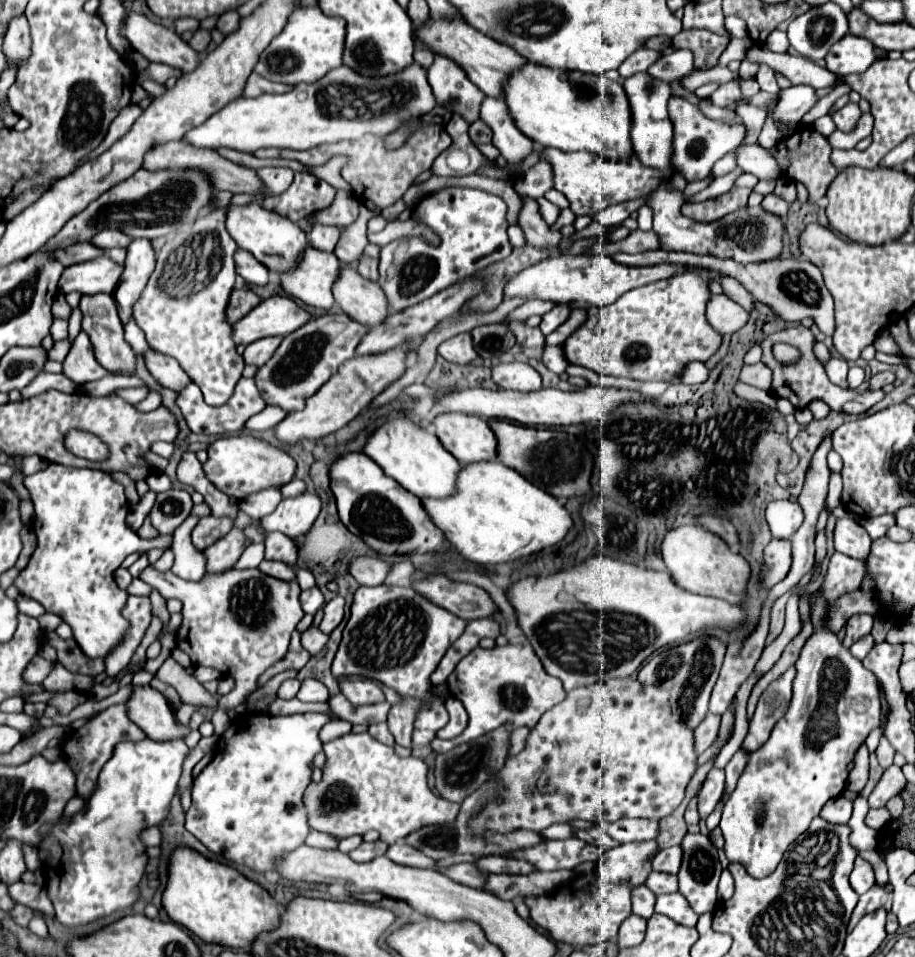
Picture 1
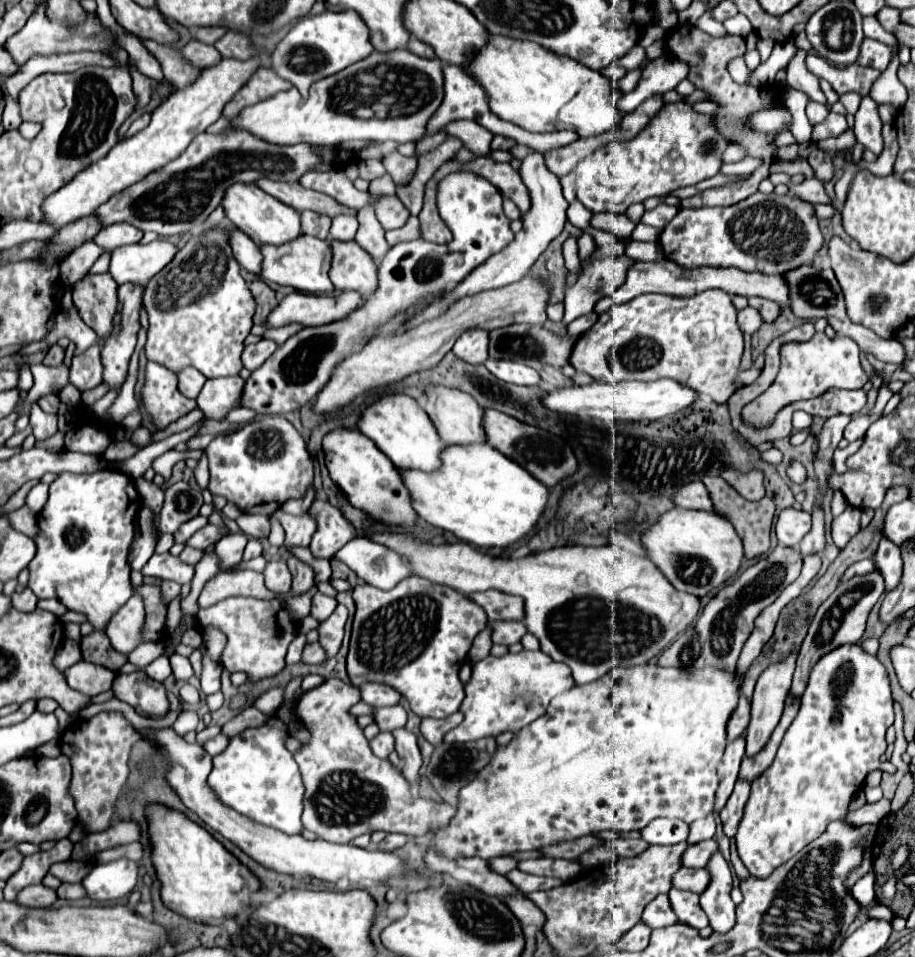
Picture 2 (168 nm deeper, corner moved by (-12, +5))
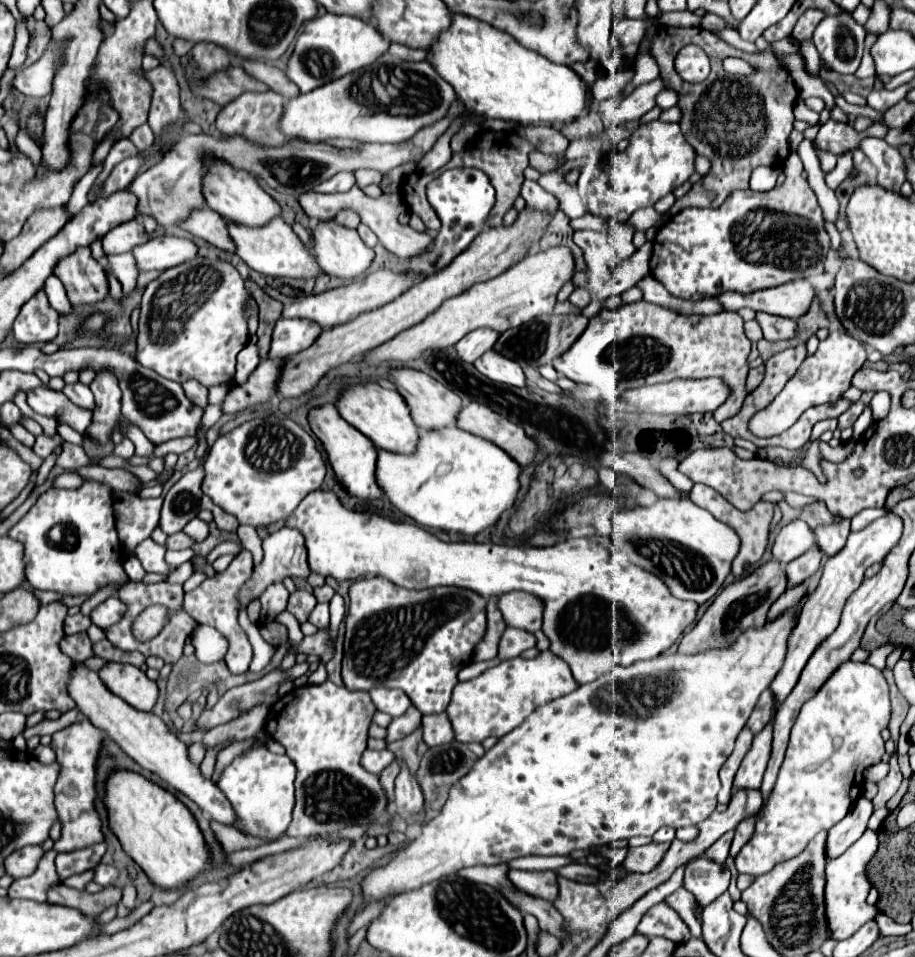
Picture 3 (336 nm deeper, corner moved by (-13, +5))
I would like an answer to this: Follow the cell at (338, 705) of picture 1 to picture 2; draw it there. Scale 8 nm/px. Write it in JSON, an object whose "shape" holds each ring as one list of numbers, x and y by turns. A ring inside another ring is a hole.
{"shape":[[401,705,375,709,375,721,381,731,393,731,407,723,407,711]]}

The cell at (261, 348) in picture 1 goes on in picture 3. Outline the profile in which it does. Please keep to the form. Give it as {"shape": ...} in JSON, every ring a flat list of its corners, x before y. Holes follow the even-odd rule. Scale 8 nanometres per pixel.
{"shape":[[248,343,240,353,238,353,238,365,236,365,236,375,234,381,240,385,248,379,248,375,258,367,260,363,260,353,256,343]]}

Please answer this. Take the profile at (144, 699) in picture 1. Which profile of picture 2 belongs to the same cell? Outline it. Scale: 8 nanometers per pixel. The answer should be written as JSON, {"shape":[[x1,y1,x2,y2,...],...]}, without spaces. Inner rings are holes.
{"shape":[[145,671,117,673,113,681,113,697,129,703,143,717,163,717,169,709,163,685,145,675]]}

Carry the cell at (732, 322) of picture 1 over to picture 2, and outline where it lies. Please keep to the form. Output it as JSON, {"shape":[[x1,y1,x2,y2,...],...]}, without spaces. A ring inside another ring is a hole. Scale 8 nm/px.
{"shape":[[747,307,747,309,739,311,739,315,737,315,737,323,739,323,739,327,741,327,741,331,743,331,743,333,753,335,753,333,761,327,763,319,759,317,759,311,757,311,757,309]]}

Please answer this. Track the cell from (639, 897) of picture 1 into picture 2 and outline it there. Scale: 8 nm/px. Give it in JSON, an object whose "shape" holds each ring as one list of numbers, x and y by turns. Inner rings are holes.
{"shape":[[659,895,655,901,651,901,647,905,647,909,643,911,641,921,645,925,649,925,651,929,679,923,679,919,675,917,675,911,671,909,671,903,669,903,669,897,667,895]]}

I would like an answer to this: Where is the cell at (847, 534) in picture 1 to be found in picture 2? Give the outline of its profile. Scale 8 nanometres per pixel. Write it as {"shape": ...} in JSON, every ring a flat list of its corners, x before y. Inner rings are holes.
{"shape":[[847,507,839,517,833,519,831,537,839,549,843,549,851,541,851,537,859,533,859,519,861,519,861,511,857,507]]}

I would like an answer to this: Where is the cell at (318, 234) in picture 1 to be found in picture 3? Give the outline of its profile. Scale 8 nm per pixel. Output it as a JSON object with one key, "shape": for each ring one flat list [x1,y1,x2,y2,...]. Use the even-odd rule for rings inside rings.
{"shape":[[340,211,336,217,334,217,334,221,338,223,338,225,344,225,344,227,350,227,350,229,356,229,358,227,358,223,360,223,360,217,356,217,356,213,352,213,352,211]]}

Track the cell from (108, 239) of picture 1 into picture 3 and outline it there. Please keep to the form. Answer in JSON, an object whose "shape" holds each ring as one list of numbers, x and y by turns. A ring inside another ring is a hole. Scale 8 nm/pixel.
{"shape":[[132,219,132,221,126,221,126,223,114,227,112,231,108,231,102,237,102,247,104,247,106,255,110,255,110,253,126,253,126,251,132,251,136,245,146,243,148,239,150,237,148,237,142,221]]}

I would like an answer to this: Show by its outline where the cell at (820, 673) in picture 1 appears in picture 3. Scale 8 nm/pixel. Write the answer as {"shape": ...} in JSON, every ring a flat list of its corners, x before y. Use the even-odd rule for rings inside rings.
{"shape":[[852,659,844,661,820,687,820,691,810,701,804,703,792,727,790,743,776,785,756,815,754,835,736,855,738,873,758,877,772,871,774,865,796,857,820,831,828,831,848,813,850,805,862,795,864,769,880,763,882,755,886,753,880,731,888,727,888,721,890,721,890,689,882,671,866,661]]}

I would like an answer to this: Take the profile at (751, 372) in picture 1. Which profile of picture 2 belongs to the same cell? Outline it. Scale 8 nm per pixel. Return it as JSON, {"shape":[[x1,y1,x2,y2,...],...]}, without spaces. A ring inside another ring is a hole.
{"shape":[[709,289,689,299,655,293,639,295,633,301,613,305,607,313,599,315,599,321,589,331,585,331,583,337,577,339,569,363,575,367,575,371,583,371,595,381,605,383,657,381,669,377,699,393,707,393,715,403,723,405,733,395,733,391,753,383,761,373,760,369,754,367,747,369,748,371,741,371,739,365,733,365,733,347,727,347,727,341,733,341,733,337,739,337,737,309,733,307,731,297,719,289]]}

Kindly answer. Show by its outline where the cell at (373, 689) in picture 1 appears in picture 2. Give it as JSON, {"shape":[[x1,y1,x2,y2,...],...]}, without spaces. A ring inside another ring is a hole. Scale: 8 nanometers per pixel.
{"shape":[[363,683,359,689,361,689,361,699,373,707,391,707,397,705,401,699,399,691,383,683]]}

